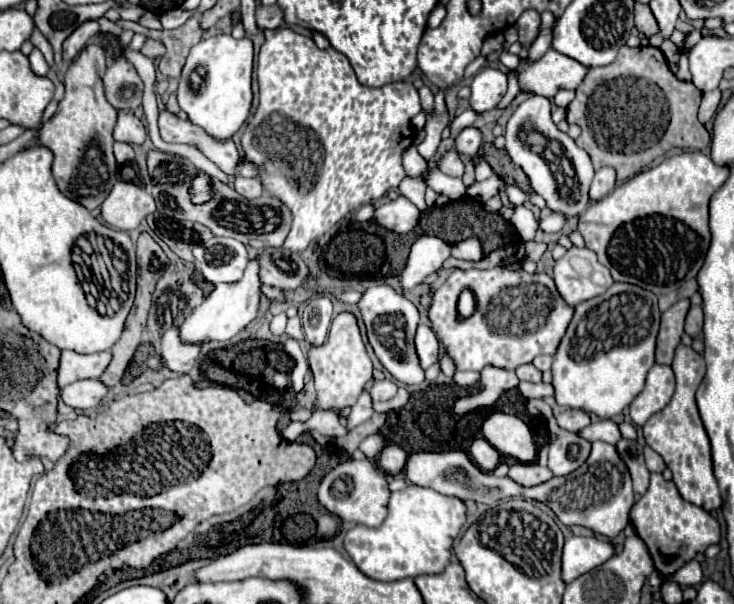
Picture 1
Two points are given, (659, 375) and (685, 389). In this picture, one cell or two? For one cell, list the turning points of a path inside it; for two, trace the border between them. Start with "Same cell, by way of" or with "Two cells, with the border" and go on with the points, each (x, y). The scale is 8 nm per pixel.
Two cells, with the border (643, 427), (656, 412), (660, 412), (660, 410), (664, 409), (664, 406), (668, 405), (668, 402), (670, 402), (674, 395), (675, 376), (671, 365)

